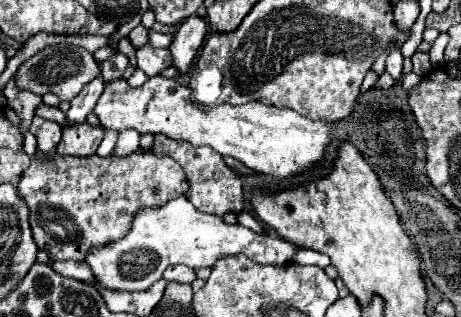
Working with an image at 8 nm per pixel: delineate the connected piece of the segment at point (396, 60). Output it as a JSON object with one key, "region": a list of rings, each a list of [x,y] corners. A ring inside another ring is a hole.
{"region":[[[392,49],[390,55],[386,59],[385,70],[393,77],[393,79],[400,80],[403,70],[403,56],[400,49]]]}

